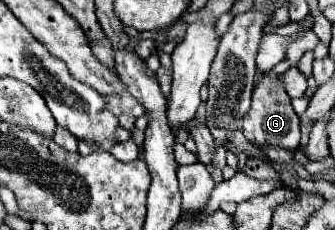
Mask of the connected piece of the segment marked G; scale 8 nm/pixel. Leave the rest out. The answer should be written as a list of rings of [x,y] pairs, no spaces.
[[[262,74],[258,86],[252,92],[252,106],[250,112],[242,118],[242,132],[244,136],[258,146],[278,146],[286,150],[296,150],[300,146],[300,118],[290,106],[290,96],[284,92],[282,80],[278,74]]]

